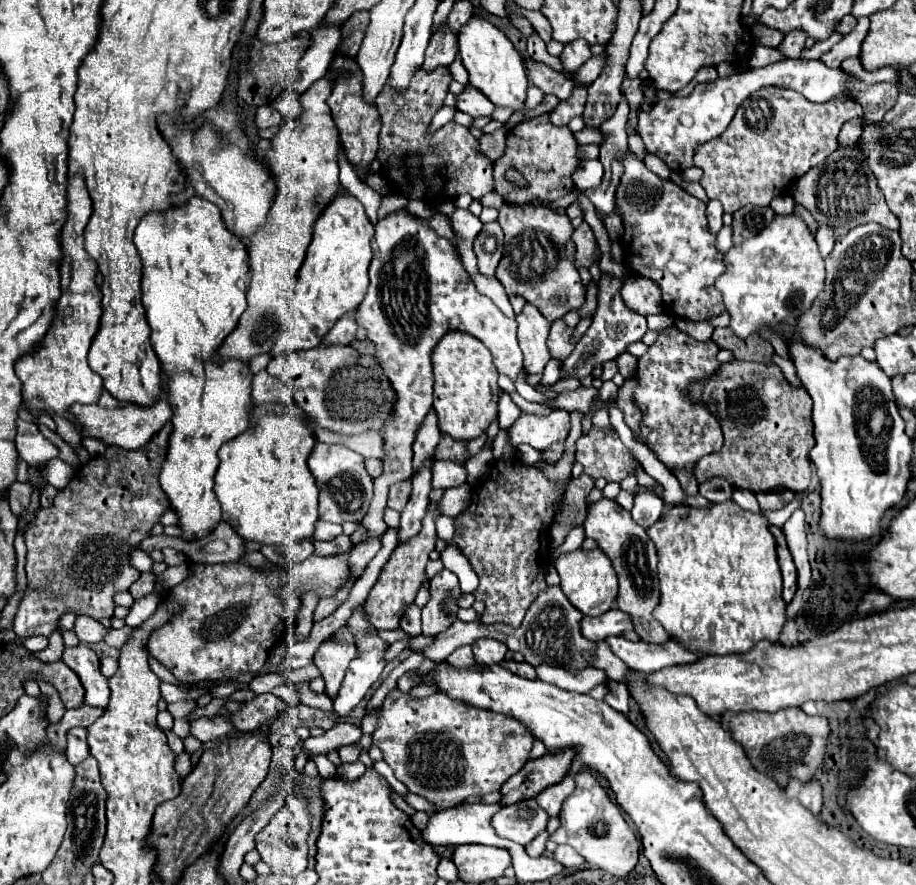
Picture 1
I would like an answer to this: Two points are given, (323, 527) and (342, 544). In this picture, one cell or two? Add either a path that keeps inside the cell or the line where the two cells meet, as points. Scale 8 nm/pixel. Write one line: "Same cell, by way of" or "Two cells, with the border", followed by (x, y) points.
Two cells, with the border (312, 540), (330, 541), (334, 538), (337, 538), (340, 534), (343, 534)

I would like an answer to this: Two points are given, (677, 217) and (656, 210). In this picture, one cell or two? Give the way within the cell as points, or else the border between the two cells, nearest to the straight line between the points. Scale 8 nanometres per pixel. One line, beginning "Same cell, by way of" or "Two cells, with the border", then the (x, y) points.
Same cell, by way of (669, 233)

